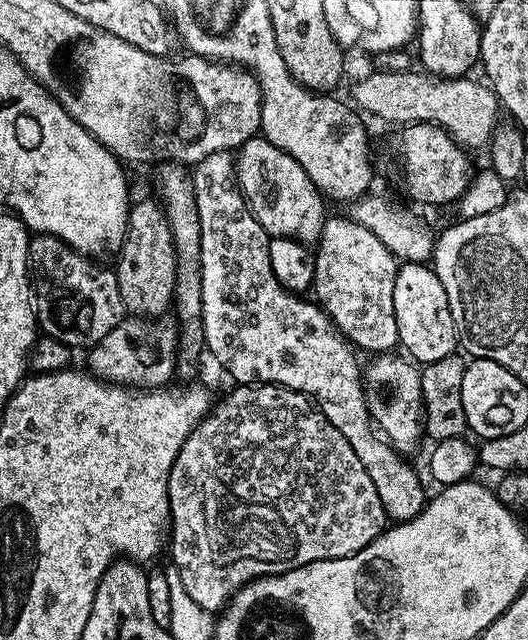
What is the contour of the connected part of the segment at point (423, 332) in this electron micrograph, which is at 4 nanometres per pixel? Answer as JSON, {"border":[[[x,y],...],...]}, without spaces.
{"border":[[[408,262],[399,266],[392,289],[392,309],[396,313],[396,329],[401,350],[415,364],[425,365],[440,361],[440,357],[455,354],[457,347],[454,346],[460,343],[460,336],[452,321],[448,293],[444,293],[444,285],[440,285],[440,277],[433,266]]]}

